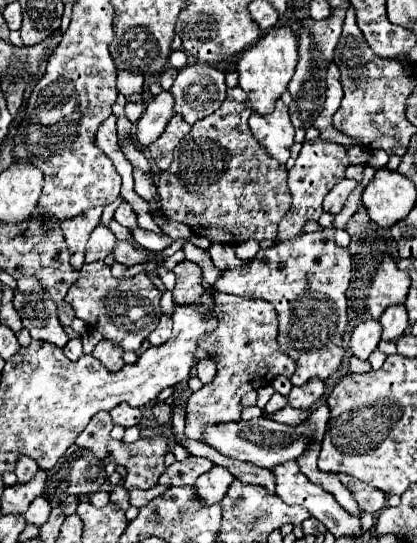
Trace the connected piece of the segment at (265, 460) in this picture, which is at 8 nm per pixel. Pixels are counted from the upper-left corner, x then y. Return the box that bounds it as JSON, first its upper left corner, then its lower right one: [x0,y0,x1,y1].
[204,404,330,470]

